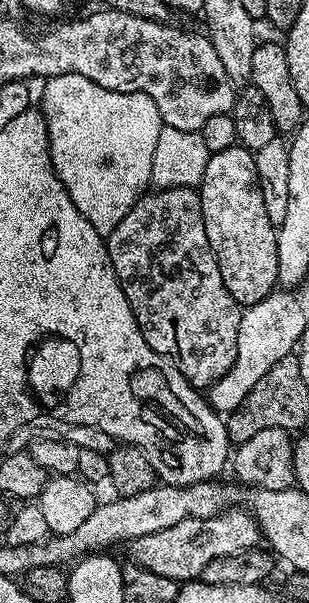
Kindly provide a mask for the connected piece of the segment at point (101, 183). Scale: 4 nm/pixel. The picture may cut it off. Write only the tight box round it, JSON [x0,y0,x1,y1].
[41,74,164,235]

